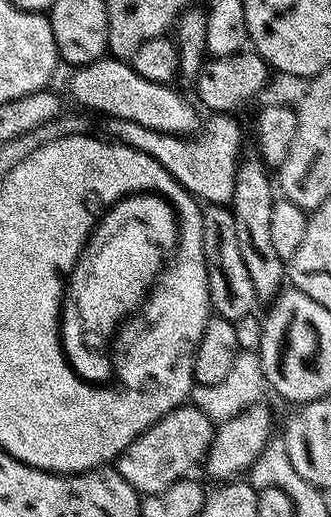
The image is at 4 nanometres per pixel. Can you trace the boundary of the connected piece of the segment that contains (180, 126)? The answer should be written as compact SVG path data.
M106 56L98 62L76 67L72 73L69 90L74 100L81 105L78 107L86 111L98 110L105 118L135 120L135 124L143 124L143 128L151 128L155 132L188 136L198 129L198 107L192 101L189 103L179 91L172 90L172 85L143 80L143 76L139 76L139 72L135 72L128 61Z

